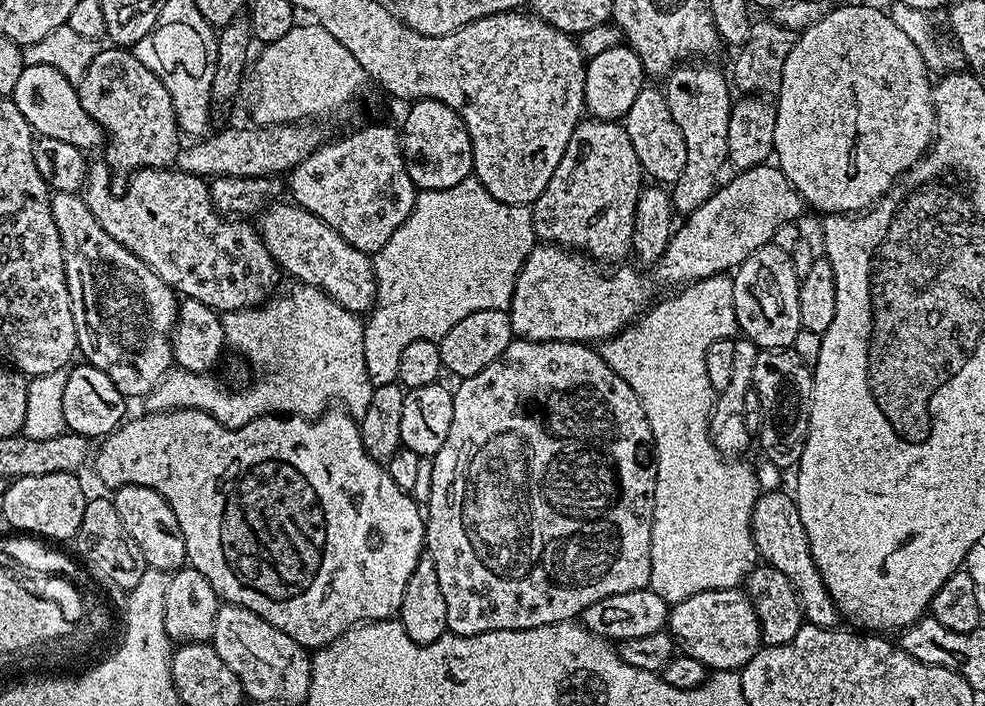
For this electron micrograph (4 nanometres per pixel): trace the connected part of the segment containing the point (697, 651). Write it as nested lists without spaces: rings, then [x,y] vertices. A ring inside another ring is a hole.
[[[739,587],[717,588],[677,599],[668,609],[666,629],[683,655],[698,658],[709,670],[734,672],[746,666],[762,647],[760,619],[748,595]]]

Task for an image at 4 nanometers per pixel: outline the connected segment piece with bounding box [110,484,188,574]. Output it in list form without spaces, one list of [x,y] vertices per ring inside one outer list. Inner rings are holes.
[[[123,484],[111,493],[110,499],[114,510],[118,510],[118,518],[122,518],[122,526],[126,526],[126,534],[130,534],[138,550],[142,550],[147,567],[169,574],[185,567],[188,555],[186,542],[182,538],[182,526],[178,526],[178,518],[174,518],[174,510],[170,510],[162,494],[146,486]]]

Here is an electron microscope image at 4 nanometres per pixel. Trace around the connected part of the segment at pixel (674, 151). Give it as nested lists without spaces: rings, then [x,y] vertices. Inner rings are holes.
[[[646,86],[638,98],[634,98],[622,123],[626,134],[630,134],[630,143],[634,146],[634,154],[638,154],[643,175],[653,176],[656,179],[653,181],[664,186],[675,184],[682,170],[686,170],[686,142],[682,142],[682,130],[678,130],[678,122],[674,122],[674,114],[670,114],[663,91]]]

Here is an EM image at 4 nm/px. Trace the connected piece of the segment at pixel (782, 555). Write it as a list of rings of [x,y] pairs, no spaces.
[[[784,490],[761,491],[757,495],[752,511],[752,537],[757,557],[779,573],[786,574],[790,586],[794,586],[805,621],[819,628],[836,628],[841,623],[841,614],[830,598],[830,590],[826,590],[826,584],[822,582],[818,566],[810,554],[810,544],[798,514],[798,506],[789,493],[787,496]]]

